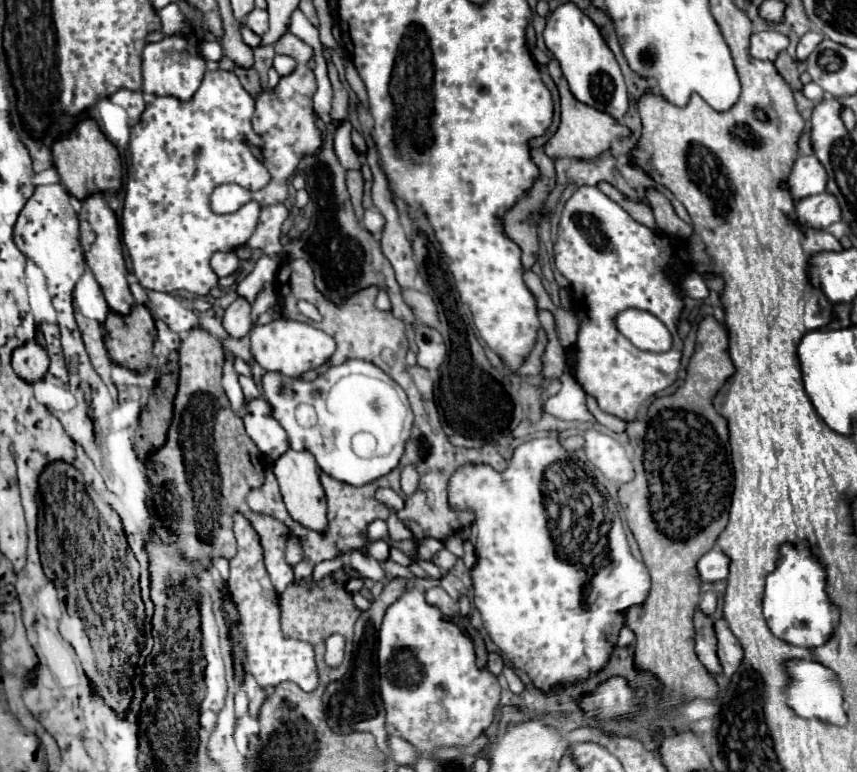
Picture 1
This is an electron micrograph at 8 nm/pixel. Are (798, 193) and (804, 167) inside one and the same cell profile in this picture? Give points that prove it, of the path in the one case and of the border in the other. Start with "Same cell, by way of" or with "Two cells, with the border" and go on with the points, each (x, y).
Same cell, by way of (800, 180)

